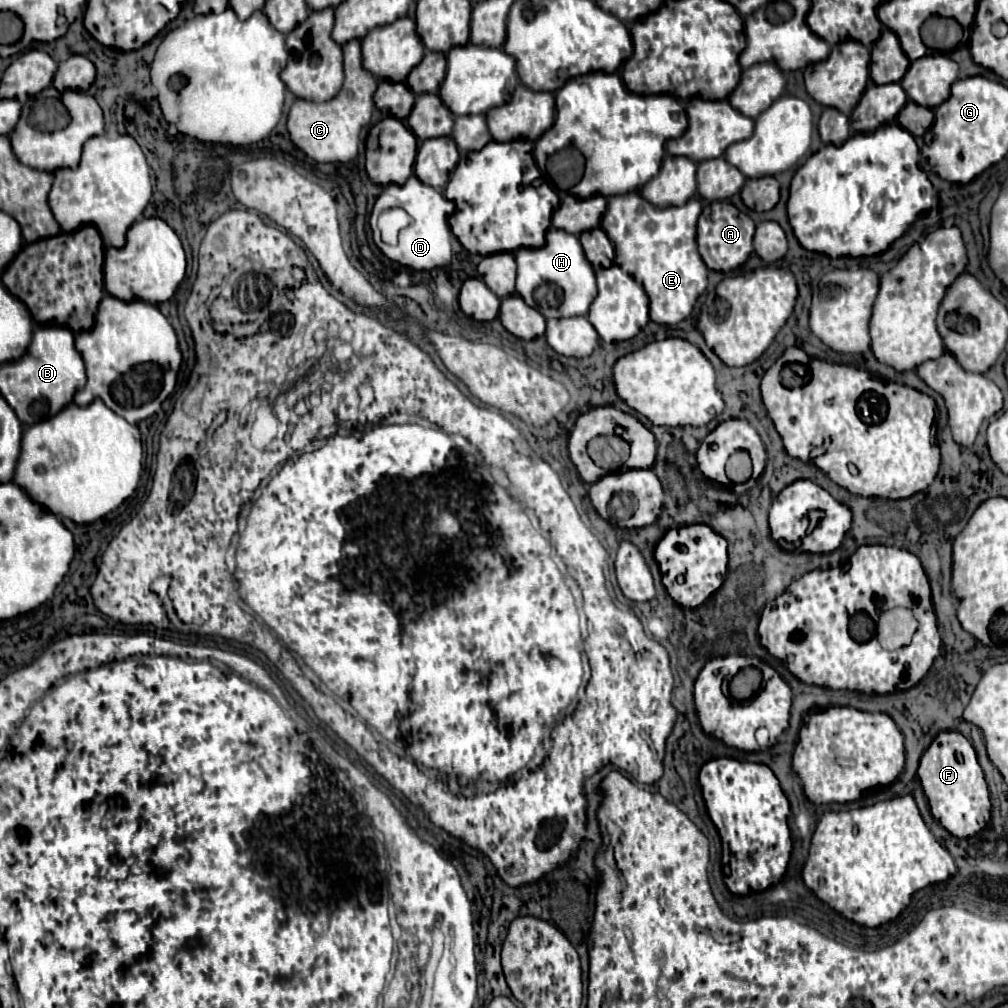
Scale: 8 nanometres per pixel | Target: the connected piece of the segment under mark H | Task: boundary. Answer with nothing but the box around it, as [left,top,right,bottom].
[513,228,597,320]

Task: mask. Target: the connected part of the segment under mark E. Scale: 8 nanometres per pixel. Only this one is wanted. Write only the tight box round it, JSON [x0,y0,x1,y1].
[601,192,707,324]

